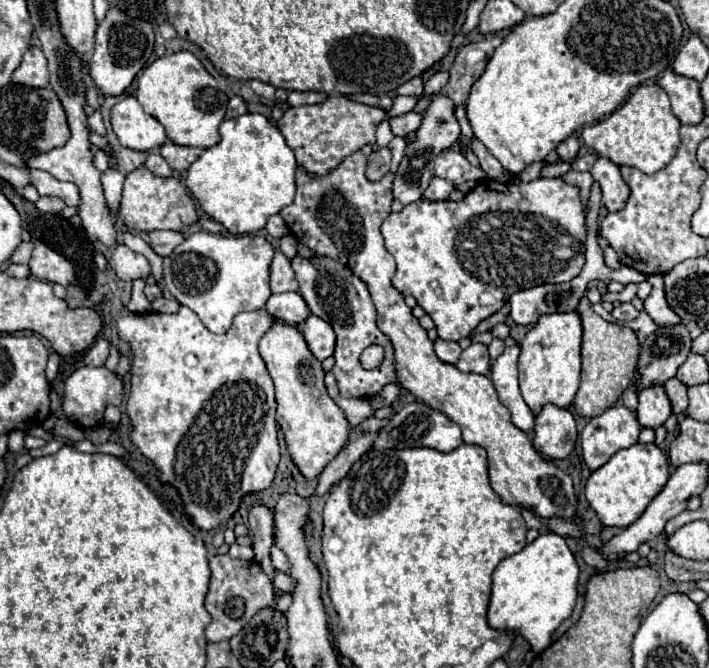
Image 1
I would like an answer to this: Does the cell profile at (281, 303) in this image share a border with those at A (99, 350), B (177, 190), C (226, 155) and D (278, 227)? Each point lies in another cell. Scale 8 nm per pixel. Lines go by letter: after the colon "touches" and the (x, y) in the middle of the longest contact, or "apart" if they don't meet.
A: apart
B: apart
C: apart
D: apart

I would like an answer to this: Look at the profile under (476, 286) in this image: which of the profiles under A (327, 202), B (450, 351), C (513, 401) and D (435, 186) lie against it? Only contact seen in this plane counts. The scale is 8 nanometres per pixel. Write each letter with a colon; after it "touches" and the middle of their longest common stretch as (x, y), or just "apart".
A: touches (392, 256)
B: touches (447, 340)
C: apart
D: touches (435, 200)

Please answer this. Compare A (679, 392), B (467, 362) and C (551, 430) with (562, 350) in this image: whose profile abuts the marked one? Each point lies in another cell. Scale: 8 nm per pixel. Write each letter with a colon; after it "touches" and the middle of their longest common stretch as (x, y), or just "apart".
A: apart
B: apart
C: touches (551, 403)

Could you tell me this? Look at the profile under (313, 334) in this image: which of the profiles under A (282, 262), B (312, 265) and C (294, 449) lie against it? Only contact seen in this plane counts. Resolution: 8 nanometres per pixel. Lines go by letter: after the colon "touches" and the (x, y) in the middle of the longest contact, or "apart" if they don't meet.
A: apart
B: touches (331, 327)
C: touches (307, 346)

